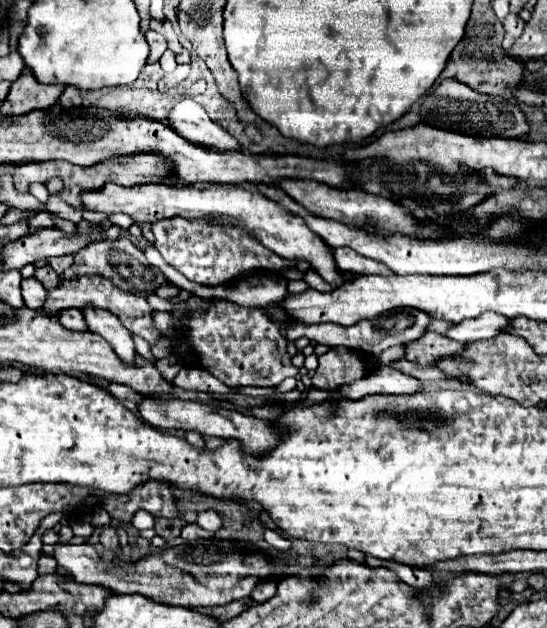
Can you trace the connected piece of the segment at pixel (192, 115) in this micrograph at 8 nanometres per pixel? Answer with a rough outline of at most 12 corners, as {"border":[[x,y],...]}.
{"border":[[180,100],[170,126],[196,146],[240,150],[240,142],[194,100]]}

